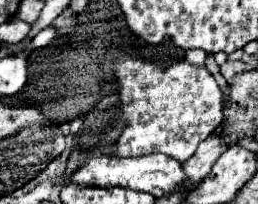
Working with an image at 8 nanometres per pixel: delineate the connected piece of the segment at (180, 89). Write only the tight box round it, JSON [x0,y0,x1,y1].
[114,55,222,163]

